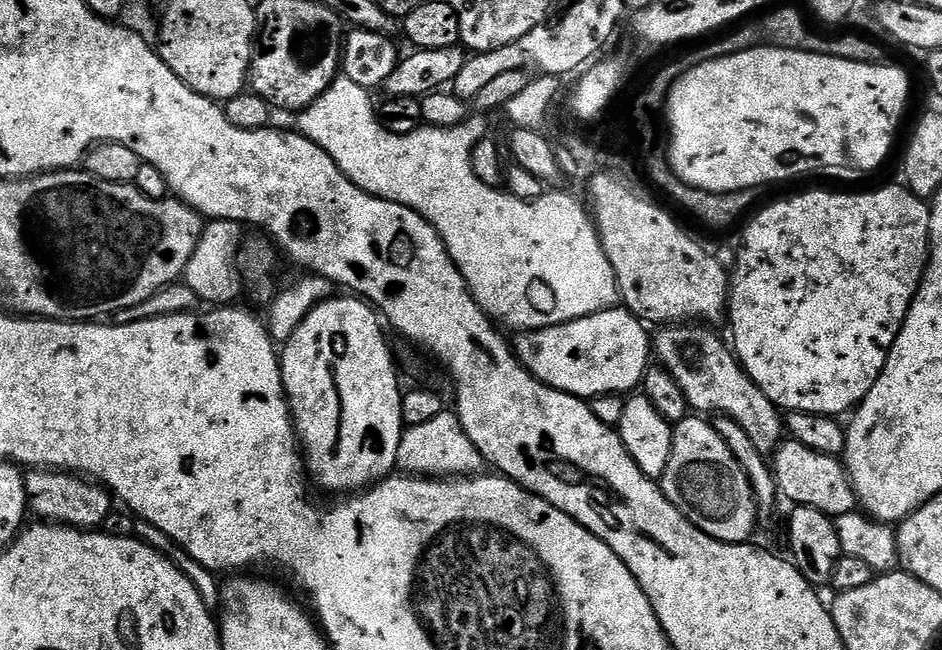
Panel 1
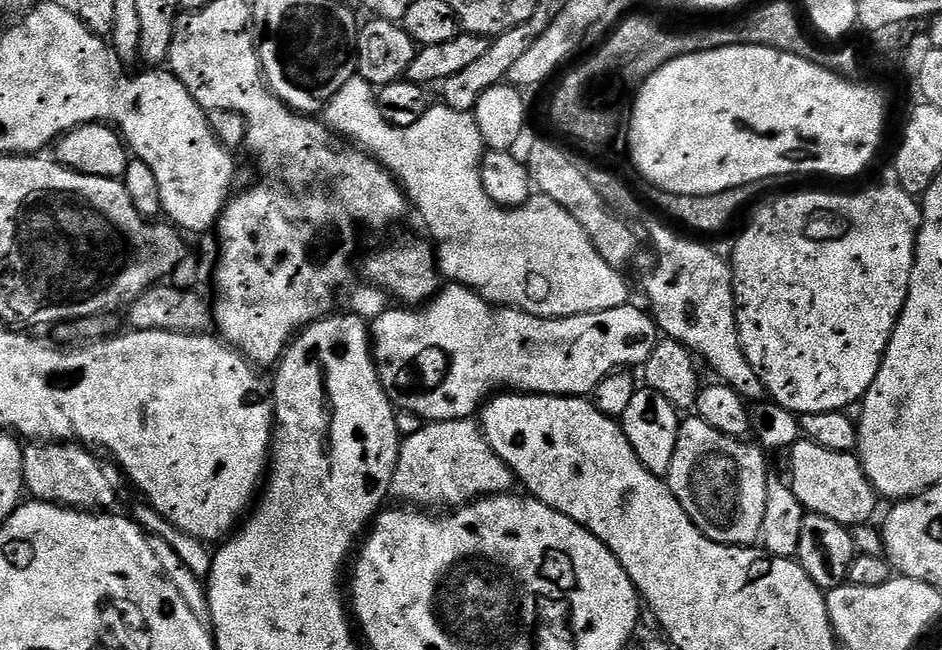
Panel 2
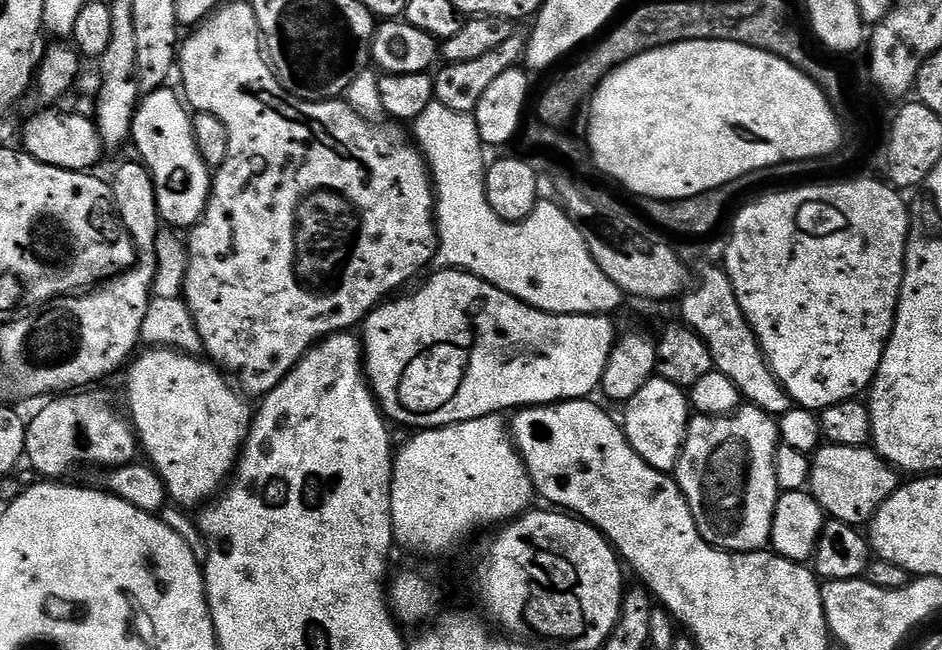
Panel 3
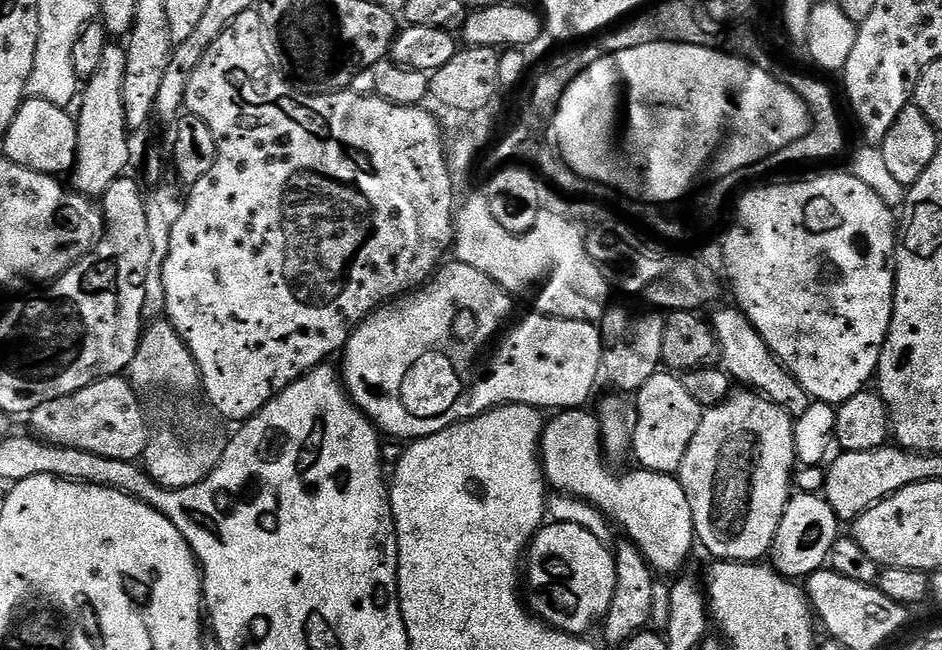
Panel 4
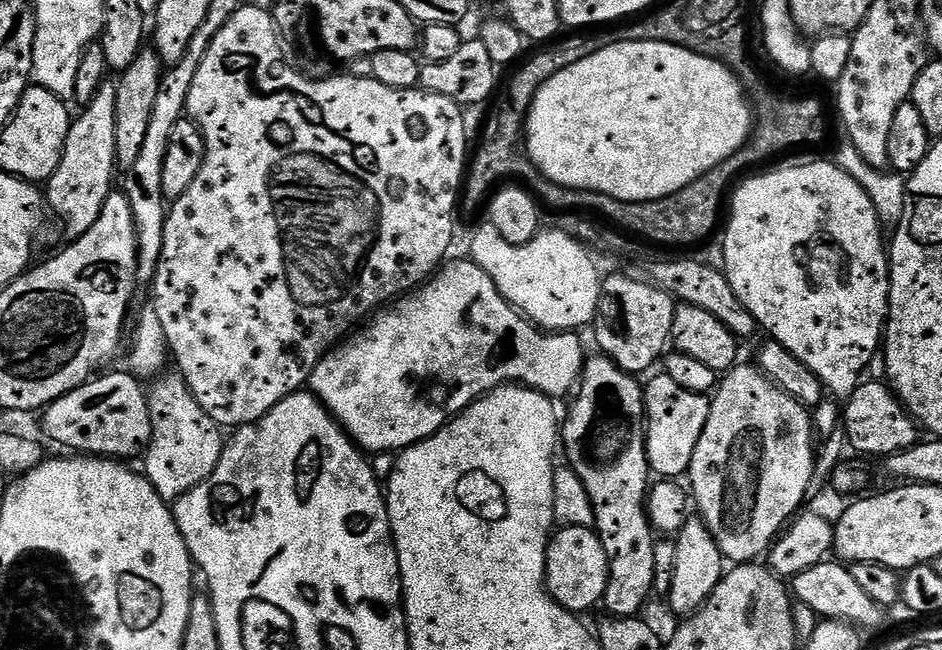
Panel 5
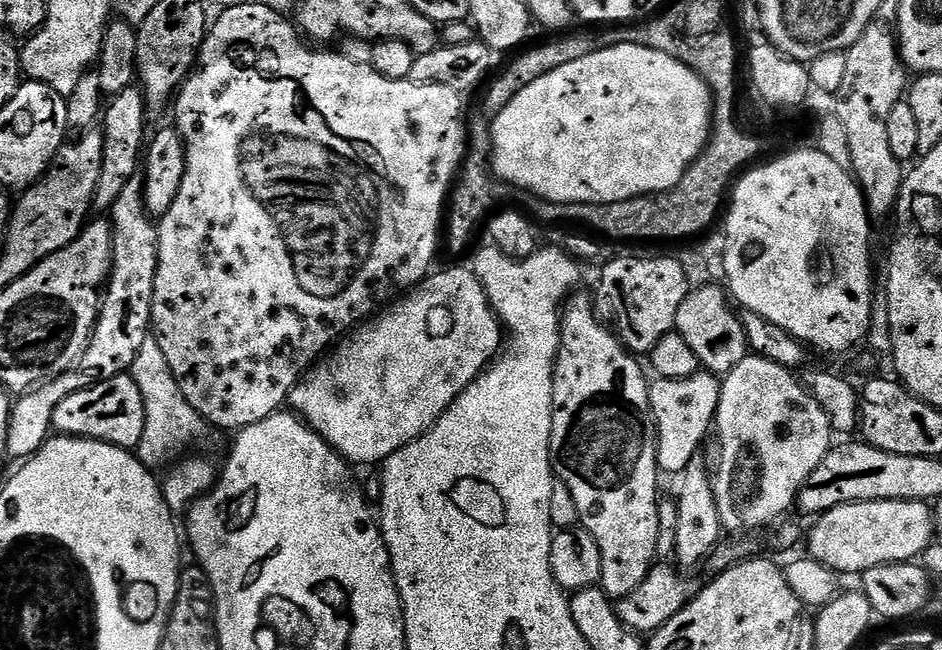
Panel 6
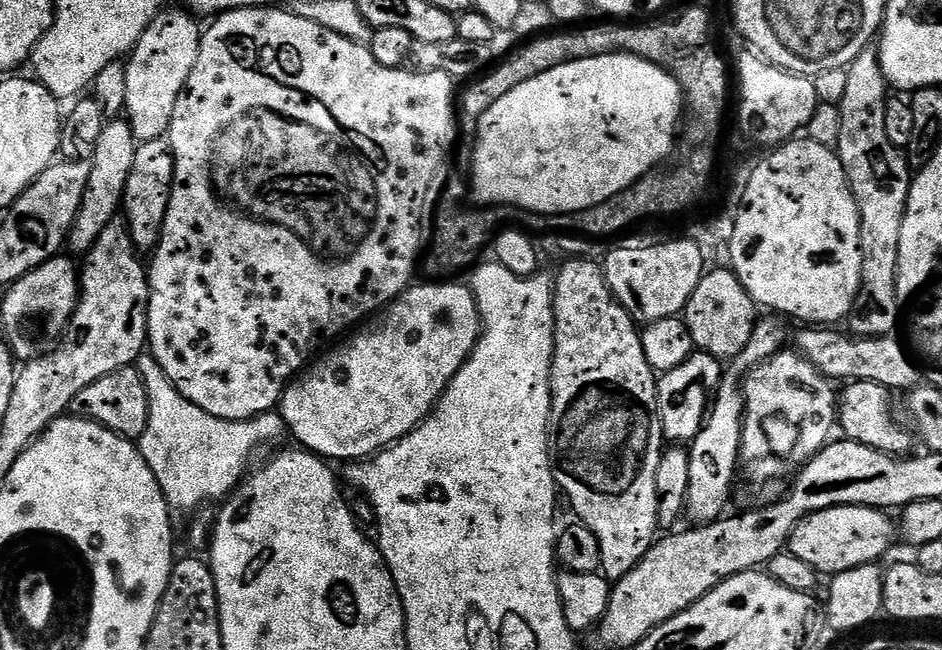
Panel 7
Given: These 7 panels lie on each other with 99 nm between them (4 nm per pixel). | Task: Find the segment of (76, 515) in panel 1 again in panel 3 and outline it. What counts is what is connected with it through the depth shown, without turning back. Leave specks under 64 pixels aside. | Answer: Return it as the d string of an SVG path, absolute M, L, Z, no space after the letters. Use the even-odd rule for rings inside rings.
M96 390L57 395L45 403L49 404L33 420L27 421L24 455L40 475L37 477L64 478L79 464L93 464L99 470L121 468L137 459L138 441L131 423L116 413L106 397L92 391Z

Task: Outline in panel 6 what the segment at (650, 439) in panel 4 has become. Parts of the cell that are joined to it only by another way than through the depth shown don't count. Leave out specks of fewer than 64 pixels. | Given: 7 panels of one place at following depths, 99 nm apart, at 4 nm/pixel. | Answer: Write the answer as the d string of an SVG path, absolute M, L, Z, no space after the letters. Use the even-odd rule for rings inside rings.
M707 370L695 372L690 378L651 381L650 406L652 417L656 419L656 463L661 473L682 474L701 451L704 439L707 436L709 439L716 422L721 383L719 375Z

